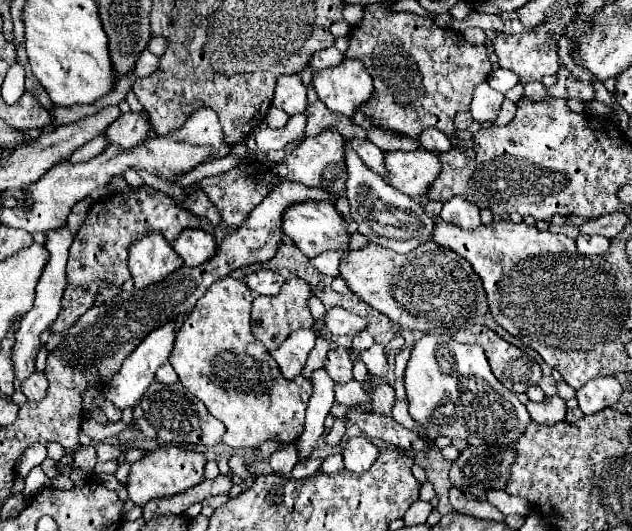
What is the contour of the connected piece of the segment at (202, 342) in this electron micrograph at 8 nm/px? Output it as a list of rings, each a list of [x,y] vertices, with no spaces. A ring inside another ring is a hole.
[[[226,276],[214,282],[184,320],[168,362],[174,366],[184,388],[188,388],[188,392],[194,394],[200,402],[204,402],[212,416],[224,422],[224,444],[232,448],[258,448],[262,442],[274,438],[278,438],[280,442],[296,442],[304,432],[304,412],[312,394],[312,382],[302,375],[292,380],[286,380],[282,376],[276,360],[270,356],[266,346],[252,336],[250,308],[252,292],[242,280]]]

